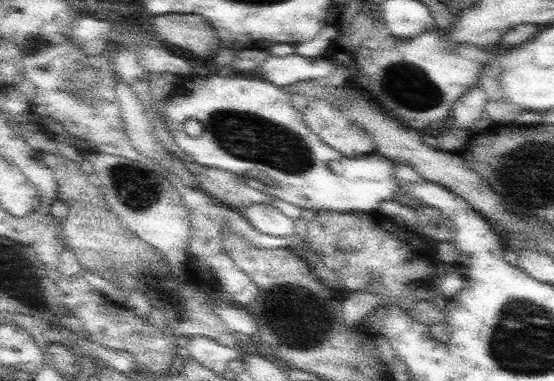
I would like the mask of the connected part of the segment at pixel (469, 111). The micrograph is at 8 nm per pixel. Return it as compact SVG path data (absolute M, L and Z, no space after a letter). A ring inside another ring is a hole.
M476 84L465 96L453 105L451 112L452 125L467 130L484 116L485 104L489 102L487 93L480 84Z

